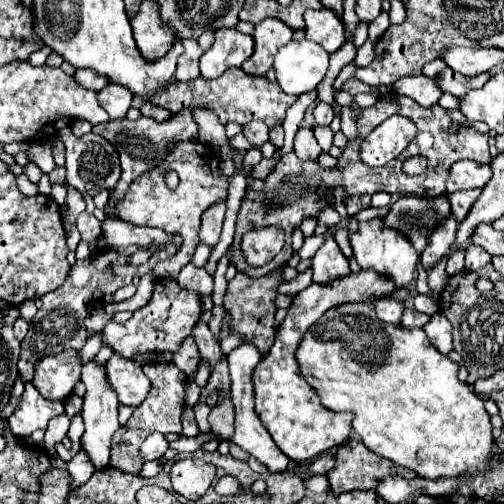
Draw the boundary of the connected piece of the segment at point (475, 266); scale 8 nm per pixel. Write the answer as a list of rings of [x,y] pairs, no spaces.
[[[470,246],[470,248],[466,250],[466,268],[468,268],[468,270],[480,270],[480,268],[486,266],[490,260],[492,260],[492,256],[490,256],[486,250],[478,248],[478,246]]]

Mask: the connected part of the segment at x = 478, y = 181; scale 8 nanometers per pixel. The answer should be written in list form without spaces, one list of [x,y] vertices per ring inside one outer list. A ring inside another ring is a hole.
[[[460,160],[450,168],[450,178],[446,180],[446,192],[484,188],[490,178],[492,178],[490,166],[472,160]]]

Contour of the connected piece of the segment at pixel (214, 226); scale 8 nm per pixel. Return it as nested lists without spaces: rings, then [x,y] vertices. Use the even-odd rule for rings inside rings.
[[[220,202],[216,206],[210,206],[204,216],[202,216],[202,226],[200,226],[200,242],[208,246],[216,246],[220,240],[220,230],[222,230],[222,220],[224,220],[224,210],[226,204]]]

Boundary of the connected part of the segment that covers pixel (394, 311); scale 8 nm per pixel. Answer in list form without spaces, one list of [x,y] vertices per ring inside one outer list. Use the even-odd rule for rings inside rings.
[[[382,298],[382,300],[376,302],[374,310],[376,310],[380,320],[384,320],[388,324],[400,324],[400,318],[402,318],[402,312],[404,312],[404,304],[398,302],[398,300],[392,300],[392,298]]]

